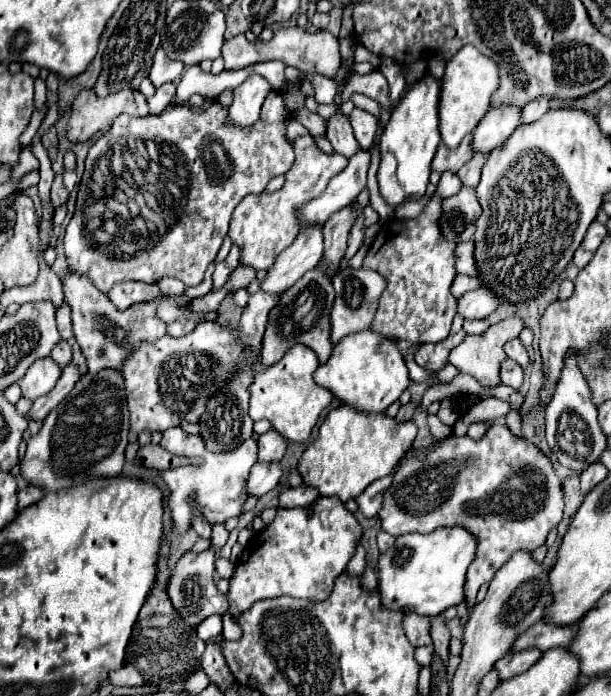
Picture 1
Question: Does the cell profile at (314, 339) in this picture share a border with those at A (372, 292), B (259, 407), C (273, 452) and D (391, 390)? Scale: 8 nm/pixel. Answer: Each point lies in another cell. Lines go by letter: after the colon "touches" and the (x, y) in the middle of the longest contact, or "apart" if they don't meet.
A: touches (331, 311)
B: touches (295, 345)
C: apart
D: touches (329, 357)

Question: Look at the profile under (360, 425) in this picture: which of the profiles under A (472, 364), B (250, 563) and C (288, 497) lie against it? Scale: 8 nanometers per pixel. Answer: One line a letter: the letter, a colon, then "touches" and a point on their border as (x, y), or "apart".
A: apart
B: touches (333, 496)
C: touches (312, 487)

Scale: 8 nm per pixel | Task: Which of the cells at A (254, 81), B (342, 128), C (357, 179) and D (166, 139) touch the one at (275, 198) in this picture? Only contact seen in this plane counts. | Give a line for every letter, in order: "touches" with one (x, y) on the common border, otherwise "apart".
A: apart
B: touches (341, 154)
C: touches (320, 194)
D: touches (237, 205)

